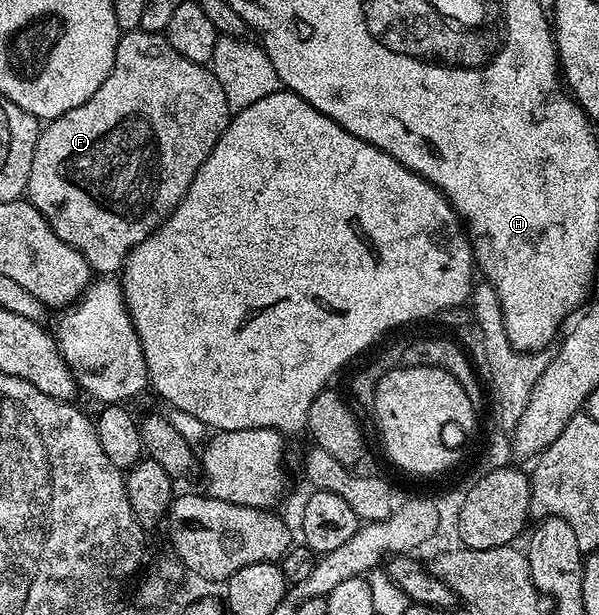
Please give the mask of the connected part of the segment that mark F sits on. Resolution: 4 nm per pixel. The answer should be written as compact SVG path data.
M144 28L122 32L115 51L115 63L107 79L103 79L103 87L99 87L99 91L95 91L95 95L91 95L87 103L48 122L37 134L35 155L31 159L31 175L27 190L29 204L35 206L45 216L45 222L53 228L55 235L59 235L59 239L63 239L63 243L81 252L90 270L97 275L116 274L124 266L125 258L130 251L139 243L143 243L143 239L147 239L172 215L175 207L184 199L191 187L191 179L195 179L199 167L205 162L207 155L211 155L215 143L223 135L231 120L227 95L223 95L223 87L219 87L219 79L215 79L212 68L209 65L195 63L191 59L183 59L183 55L179 55L179 51L175 51L175 47L171 47L171 43L160 32L145 32Z

